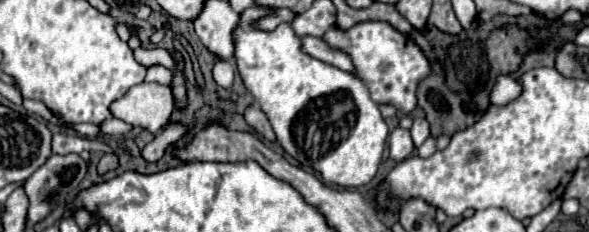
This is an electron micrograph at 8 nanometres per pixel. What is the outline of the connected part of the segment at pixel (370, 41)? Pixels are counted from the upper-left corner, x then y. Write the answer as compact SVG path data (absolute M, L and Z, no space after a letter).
M370 21L370 23L358 23L358 27L350 27L350 31L342 31L340 27L330 27L326 35L322 37L332 49L346 53L358 77L368 87L370 97L374 103L390 103L402 113L412 113L418 107L416 89L422 79L426 79L432 73L432 63L424 55L424 51L410 39L410 35L402 35L390 23L382 21Z

